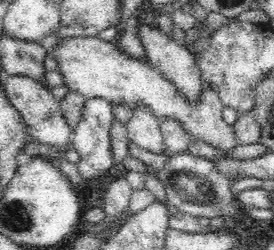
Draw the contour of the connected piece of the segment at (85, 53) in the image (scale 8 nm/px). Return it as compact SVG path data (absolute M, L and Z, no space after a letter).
M98 36L63 38L51 52L58 63L57 70L62 73L65 85L86 99L102 98L111 104L116 103L131 109L135 105L148 106L158 121L164 117L176 119L182 122L183 129L188 134L214 148L228 150L238 146L234 140L234 128L222 118L224 104L212 88L206 87L194 103L189 103L179 89L171 81L164 79L154 66L121 53L111 41L103 41Z

